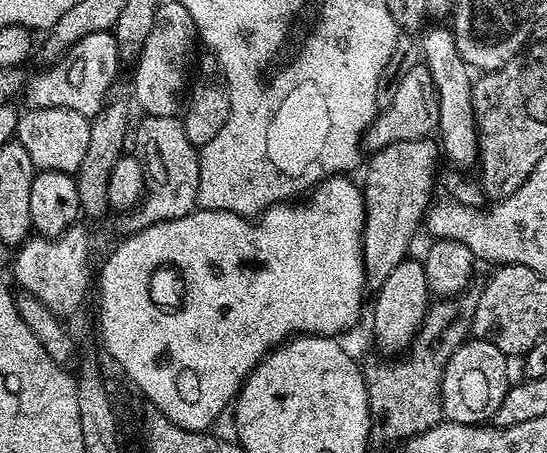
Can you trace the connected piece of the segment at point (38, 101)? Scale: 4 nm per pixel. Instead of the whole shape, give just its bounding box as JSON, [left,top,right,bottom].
[26,31,118,117]

